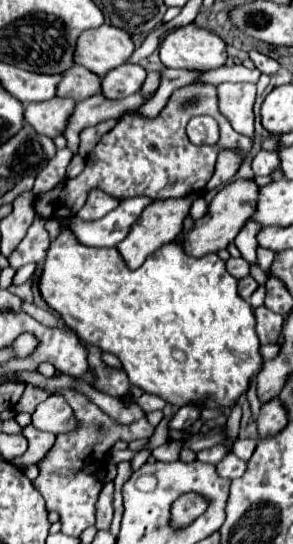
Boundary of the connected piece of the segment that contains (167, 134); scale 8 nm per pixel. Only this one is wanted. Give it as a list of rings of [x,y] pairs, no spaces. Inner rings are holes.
[[[190,84],[174,90],[158,118],[148,120],[140,116],[122,116],[114,130],[102,136],[88,156],[86,168],[74,180],[62,180],[52,190],[36,196],[34,210],[40,218],[72,218],[86,202],[90,188],[100,188],[106,194],[114,194],[118,200],[132,196],[150,196],[156,200],[182,198],[204,190],[214,174],[214,164],[220,148],[240,148],[244,154],[252,148],[252,138],[236,134],[226,118],[218,114],[216,86]],[[194,116],[212,116],[220,128],[220,144],[196,146],[186,136],[186,124]]]

